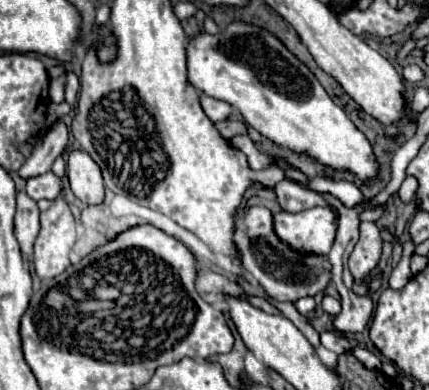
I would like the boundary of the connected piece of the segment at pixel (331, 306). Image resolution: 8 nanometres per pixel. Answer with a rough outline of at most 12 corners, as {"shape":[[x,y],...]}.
{"shape":[[323,295],[323,311],[337,315],[341,311],[339,299]]}

